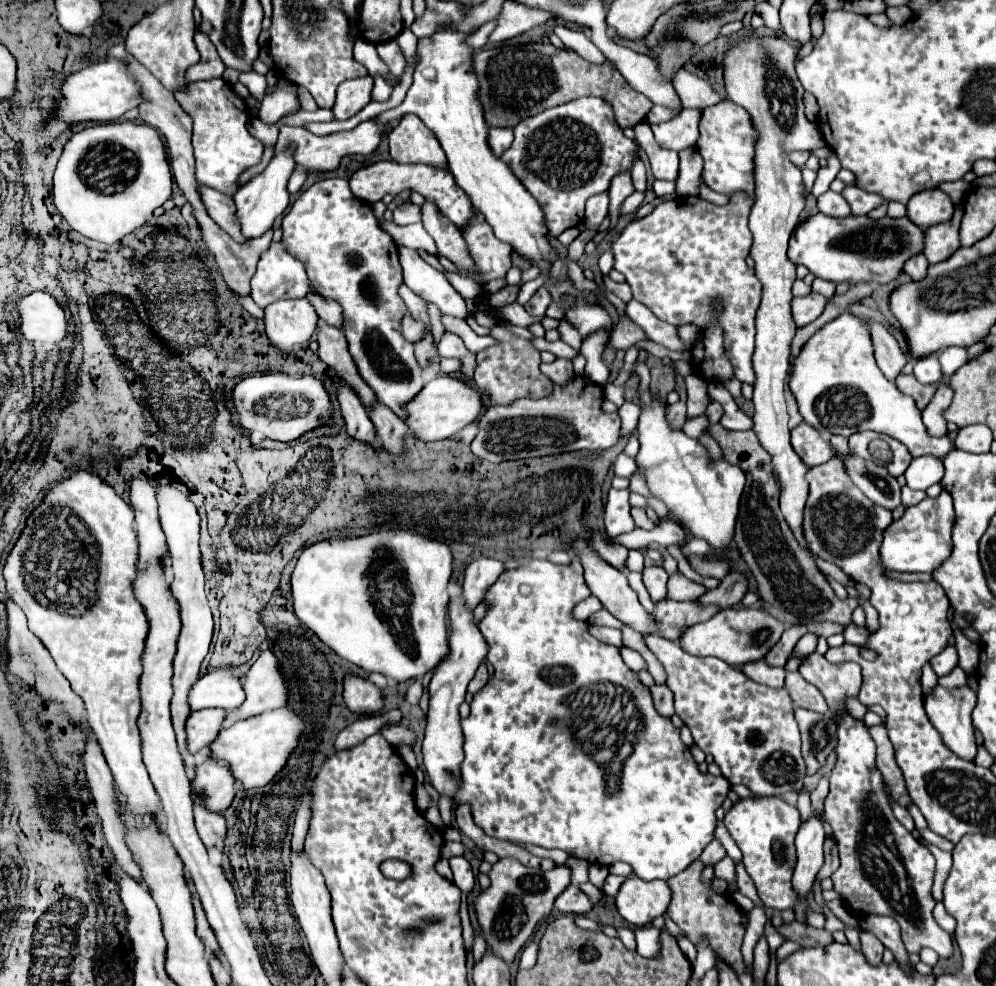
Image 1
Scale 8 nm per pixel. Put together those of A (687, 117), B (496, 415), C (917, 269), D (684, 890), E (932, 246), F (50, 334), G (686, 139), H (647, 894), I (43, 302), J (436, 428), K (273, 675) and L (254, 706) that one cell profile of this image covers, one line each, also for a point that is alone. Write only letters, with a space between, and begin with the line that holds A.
A G
B
C
D
E
F I
H
J
K L

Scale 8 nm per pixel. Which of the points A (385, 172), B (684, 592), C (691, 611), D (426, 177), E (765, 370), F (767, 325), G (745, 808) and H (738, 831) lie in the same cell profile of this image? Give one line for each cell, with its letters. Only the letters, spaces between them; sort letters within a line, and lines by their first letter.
A D
B
C
E F
G H

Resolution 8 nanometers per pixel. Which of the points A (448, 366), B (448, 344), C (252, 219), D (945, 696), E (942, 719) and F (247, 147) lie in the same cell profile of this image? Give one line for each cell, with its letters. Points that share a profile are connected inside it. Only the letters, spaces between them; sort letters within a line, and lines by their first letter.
A
B
C
D E
F

